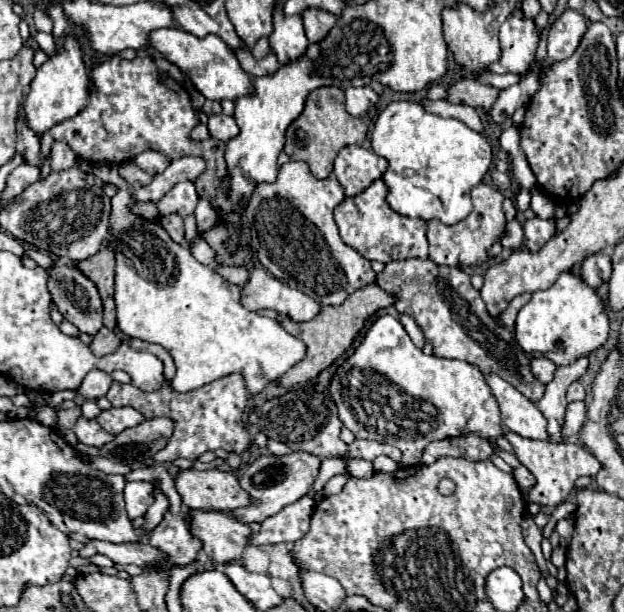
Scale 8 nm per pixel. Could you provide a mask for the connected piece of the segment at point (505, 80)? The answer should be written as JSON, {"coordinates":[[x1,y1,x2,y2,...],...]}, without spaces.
{"coordinates":[[492,72,482,74,482,78,478,78,478,80,480,80,480,82,490,82,490,86,498,86,500,90,504,90,504,88,508,88,508,86,520,82,518,76,512,76,512,74,500,74,500,76,496,76,496,74,492,74]]}

